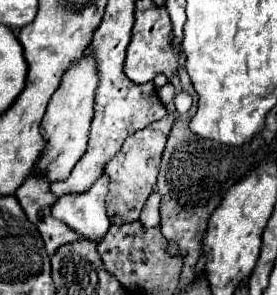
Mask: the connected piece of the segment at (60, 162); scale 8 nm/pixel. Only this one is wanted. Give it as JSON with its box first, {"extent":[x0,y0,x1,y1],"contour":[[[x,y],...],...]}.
{"extent":[33,56,97,182],"contour":[[[83,56],[75,66],[71,66],[61,80],[61,86],[53,94],[47,112],[41,122],[41,134],[45,140],[45,148],[37,158],[33,172],[47,178],[49,182],[67,180],[75,162],[85,154],[87,138],[89,138],[89,122],[93,118],[93,92],[97,88],[97,66],[95,58]]]}

